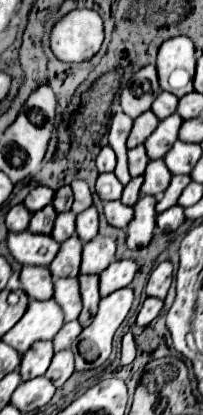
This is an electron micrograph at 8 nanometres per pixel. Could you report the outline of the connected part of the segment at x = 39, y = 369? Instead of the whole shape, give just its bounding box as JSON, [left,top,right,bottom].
[20,342,54,380]

